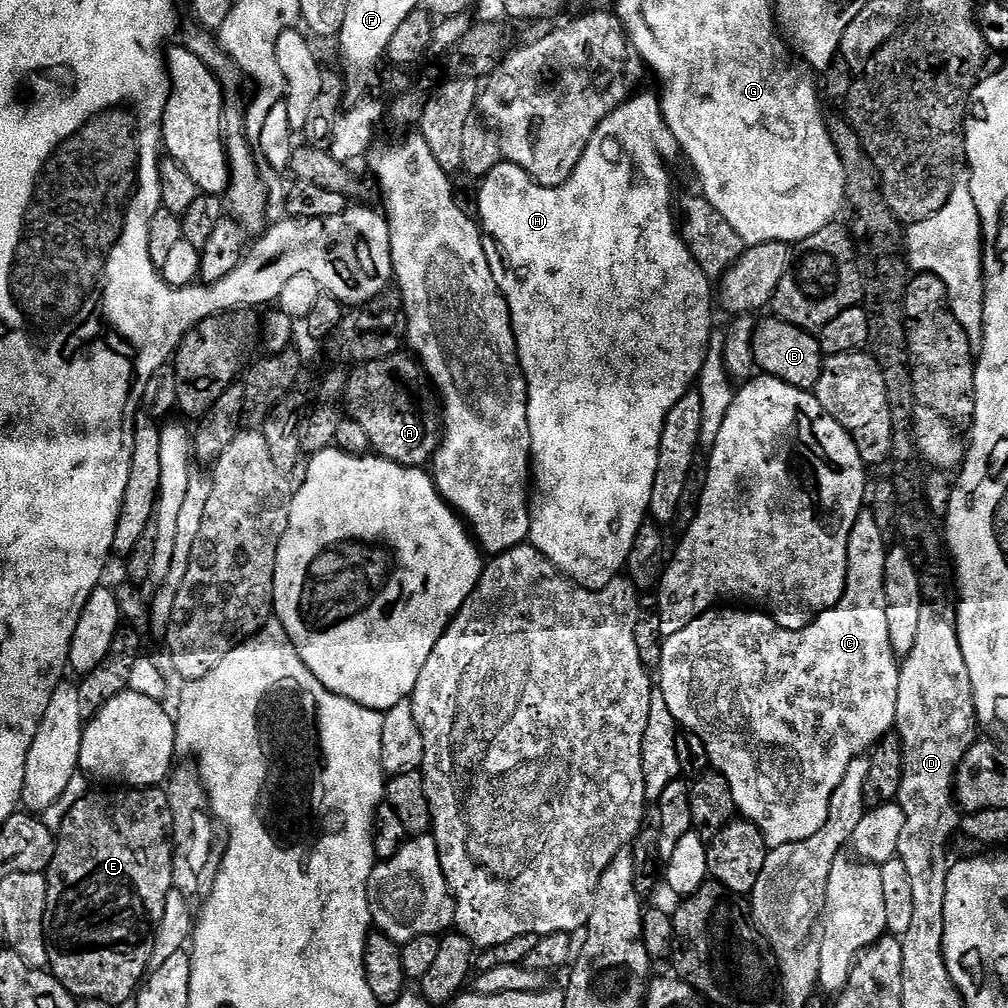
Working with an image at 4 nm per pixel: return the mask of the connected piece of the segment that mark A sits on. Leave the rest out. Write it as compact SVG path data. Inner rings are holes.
M397 354L378 362L353 367L348 378L348 388L345 390L344 404L350 419L366 429L375 455L407 468L424 468L440 445L442 416L438 411L438 397L435 391L428 389L430 381L419 359L412 354L404 355Z

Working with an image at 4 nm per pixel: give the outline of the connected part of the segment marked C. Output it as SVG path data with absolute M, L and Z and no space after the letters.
M864 510L854 522L850 530L848 543L848 577L846 590L839 604L816 617L810 626L802 630L786 630L778 626L771 616L760 610L744 610L735 612L735 607L720 606L715 610L703 612L686 630L678 630L678 634L667 637L662 650L662 658L658 669L658 692L662 702L668 707L668 713L681 729L698 734L702 742L706 742L708 759L711 767L720 772L726 782L730 782L730 790L734 794L737 813L743 819L750 820L758 826L764 835L769 849L786 846L794 842L802 842L806 838L814 838L822 826L826 826L826 818L830 810L830 798L834 798L834 790L838 790L838 782L846 778L846 770L850 762L858 757L871 753L883 736L889 735L896 726L896 711L898 710L898 678L900 664L896 651L890 642L890 626L886 622L886 594L884 593L884 567L886 566L885 529L874 522L872 513Z

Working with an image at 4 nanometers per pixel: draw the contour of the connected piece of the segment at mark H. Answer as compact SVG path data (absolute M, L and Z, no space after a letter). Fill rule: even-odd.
M655 91L644 92L641 96L633 95L619 105L597 126L581 161L564 185L557 188L542 186L532 180L526 170L507 162L496 164L494 170L490 170L479 181L480 234L484 238L486 258L490 262L494 282L498 282L510 306L512 329L516 335L516 353L528 387L528 421L532 443L530 476L534 481L534 491L530 496L528 540L558 571L563 572L575 584L581 584L583 588L605 588L615 576L625 571L635 536L646 524L646 517L649 515L648 503L654 490L654 474L658 470L658 454L666 414L687 392L693 391L708 353L708 343L714 335L714 288L684 245L684 238L680 235L677 221L674 219L672 176L664 165L663 154L660 153L660 143L663 142L664 136L666 140L659 95Z

